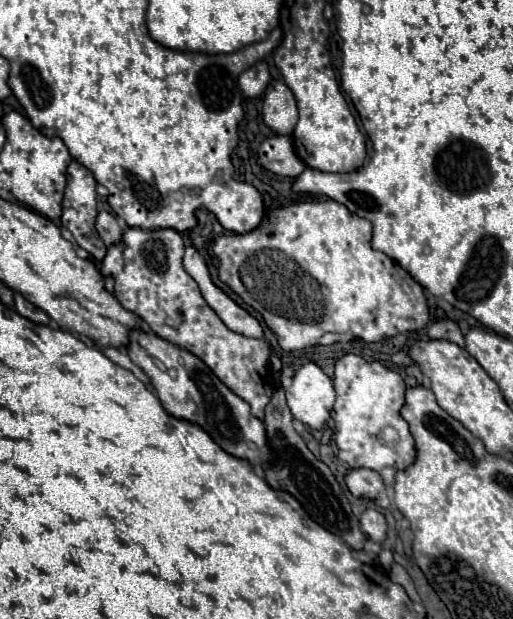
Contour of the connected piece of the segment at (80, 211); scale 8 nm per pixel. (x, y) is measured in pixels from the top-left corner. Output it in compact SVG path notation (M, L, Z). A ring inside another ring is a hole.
M71 162L67 168L67 188L65 188L65 198L63 198L63 216L61 216L61 224L75 236L77 244L81 248L85 248L93 260L101 262L105 258L107 246L103 244L103 240L99 238L97 230L95 230L95 218L97 218L97 190L95 190L97 182L93 178L93 174L81 166L79 162Z

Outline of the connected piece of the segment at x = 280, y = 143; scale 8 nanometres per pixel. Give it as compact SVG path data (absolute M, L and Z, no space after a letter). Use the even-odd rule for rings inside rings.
M271 136L263 140L259 146L259 164L279 176L289 178L295 178L301 170L305 170L305 164L293 152L291 136Z

